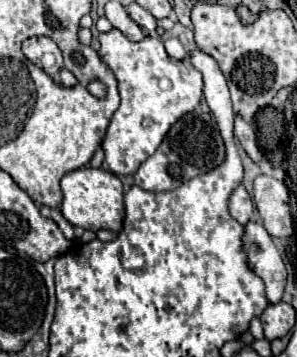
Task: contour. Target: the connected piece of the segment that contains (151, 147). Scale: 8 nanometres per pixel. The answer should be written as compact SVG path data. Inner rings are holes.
M112 29L100 33L98 41L98 55L112 69L120 91L120 107L112 115L102 141L106 153L102 169L116 175L130 175L158 149L170 127L198 107L202 101L202 73L198 73L186 59L170 59L160 37L144 37L134 43L118 29ZM146 117L152 119L150 127L142 127L142 119Z

